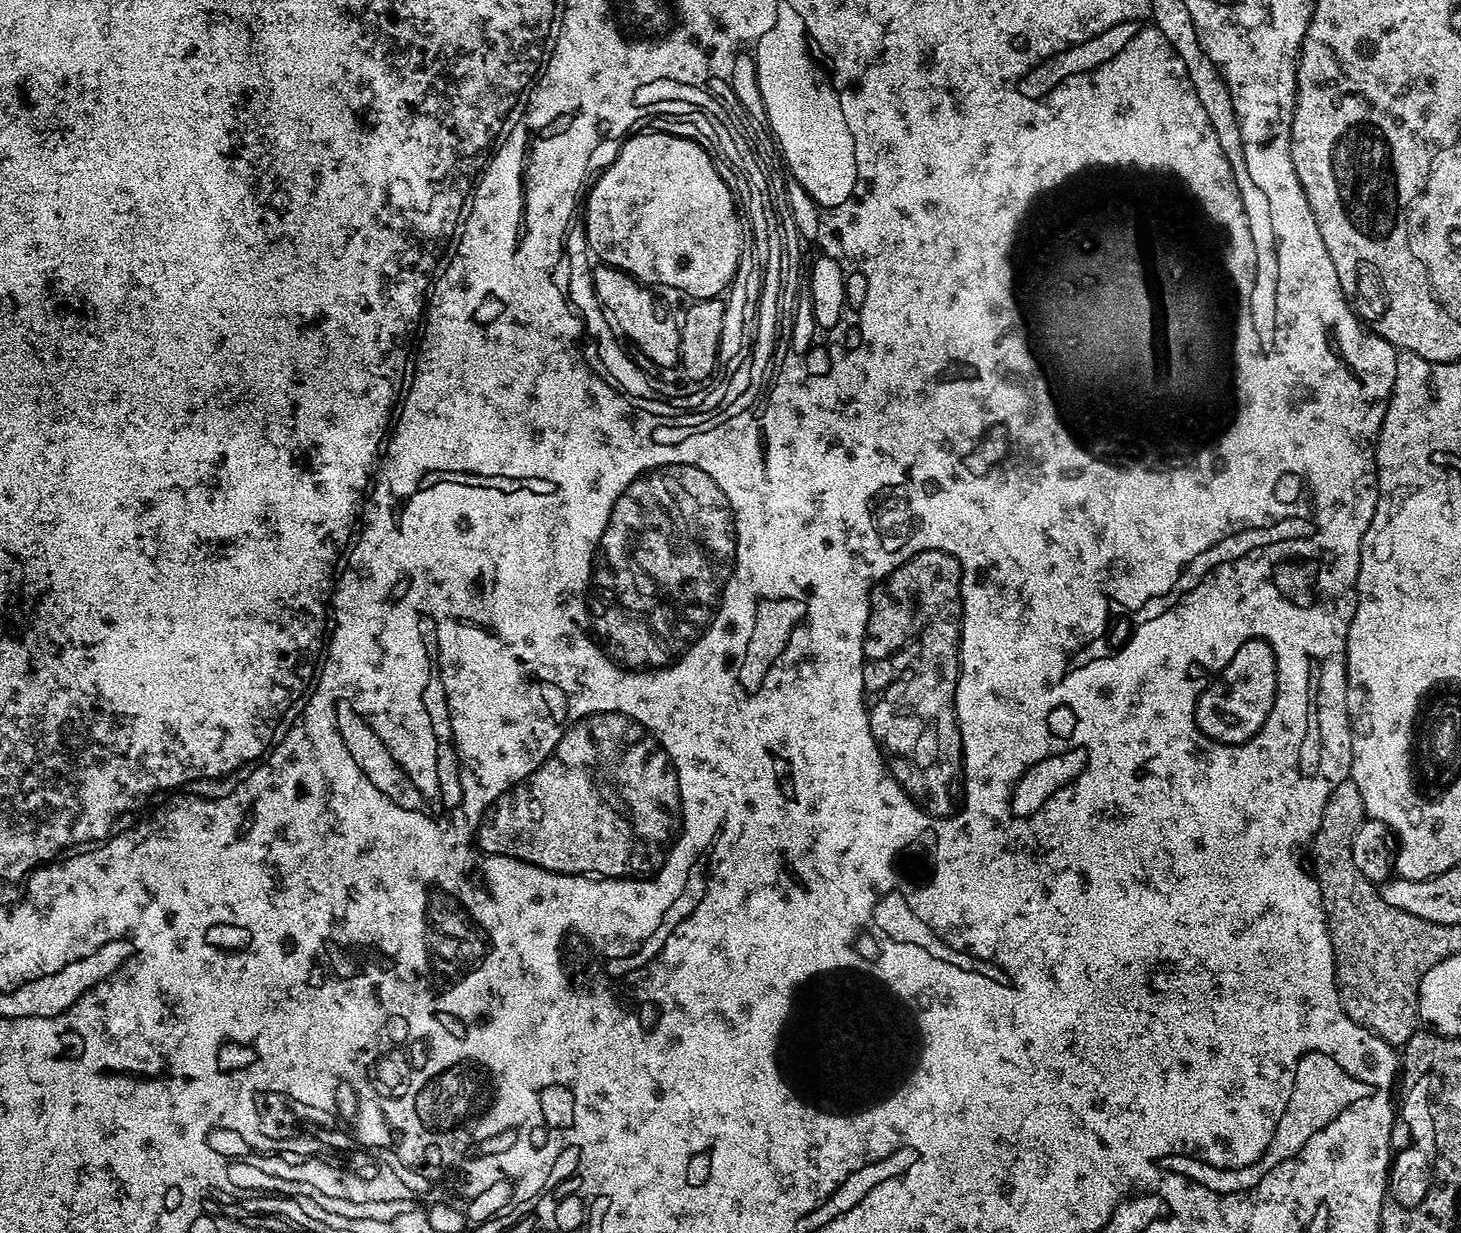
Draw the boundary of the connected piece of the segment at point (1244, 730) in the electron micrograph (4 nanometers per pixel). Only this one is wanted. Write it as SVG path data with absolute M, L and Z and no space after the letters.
M1247 640L1238 654L1209 683L1196 703L1196 724L1204 736L1223 744L1244 744L1266 722L1274 706L1278 670L1276 655L1266 640Z

